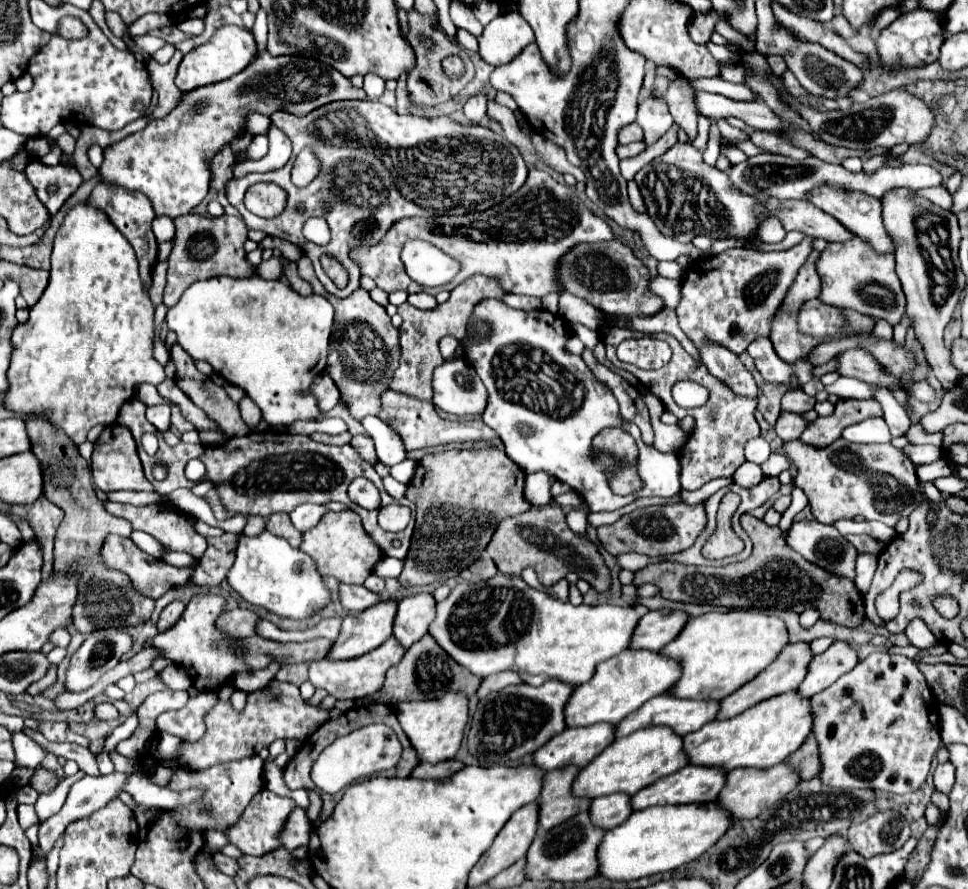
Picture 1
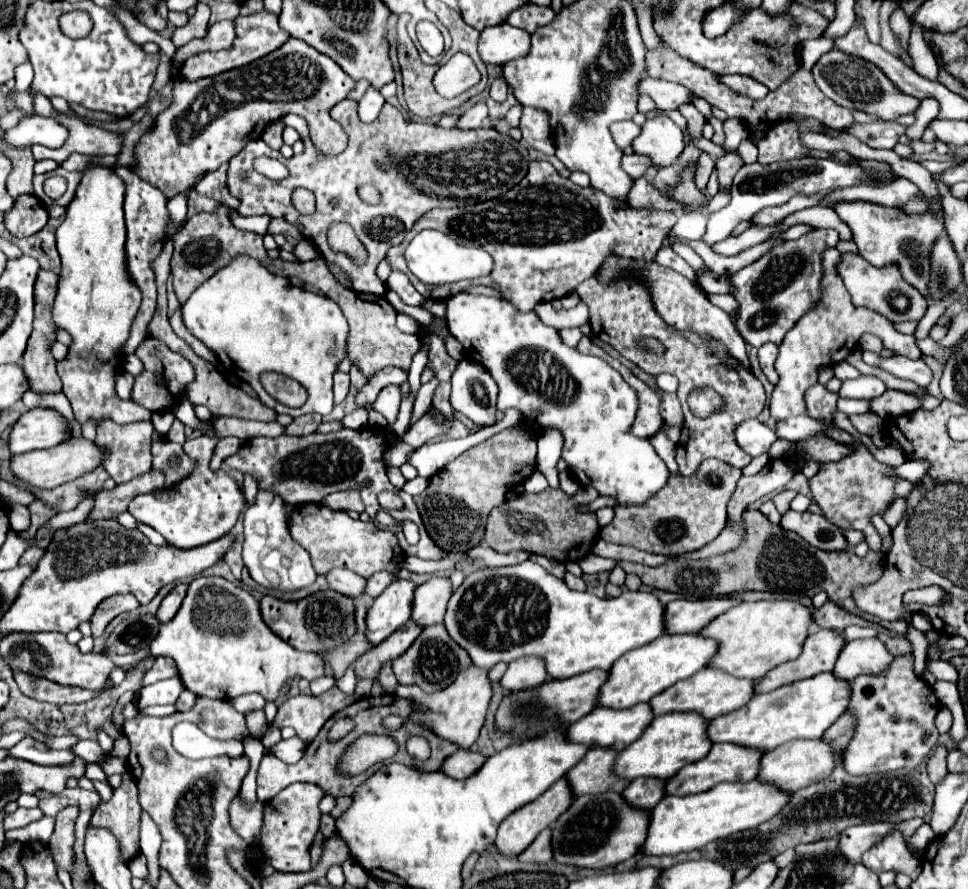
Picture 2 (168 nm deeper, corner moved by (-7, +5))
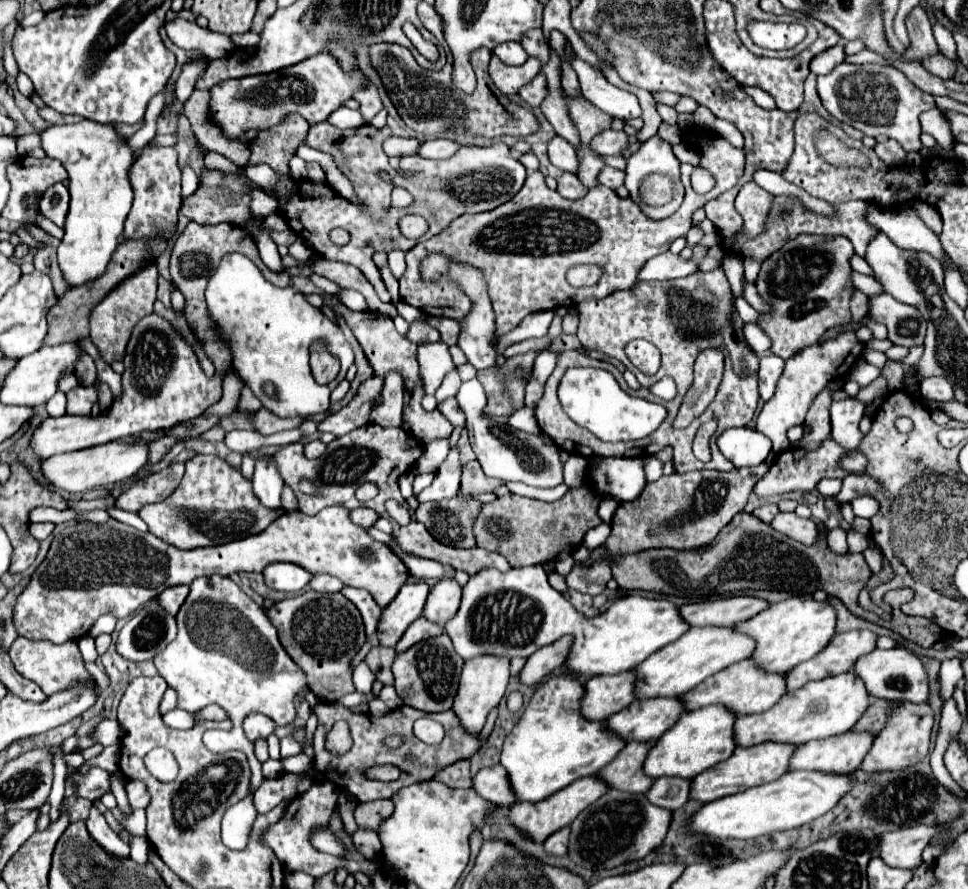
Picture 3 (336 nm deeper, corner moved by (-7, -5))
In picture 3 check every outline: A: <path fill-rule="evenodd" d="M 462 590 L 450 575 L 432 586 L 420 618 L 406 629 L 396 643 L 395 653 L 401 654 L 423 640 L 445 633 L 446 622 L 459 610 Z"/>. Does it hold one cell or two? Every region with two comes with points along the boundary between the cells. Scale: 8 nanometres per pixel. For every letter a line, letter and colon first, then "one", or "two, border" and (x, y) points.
A: two, border (420, 615), (432, 622), (444, 629)

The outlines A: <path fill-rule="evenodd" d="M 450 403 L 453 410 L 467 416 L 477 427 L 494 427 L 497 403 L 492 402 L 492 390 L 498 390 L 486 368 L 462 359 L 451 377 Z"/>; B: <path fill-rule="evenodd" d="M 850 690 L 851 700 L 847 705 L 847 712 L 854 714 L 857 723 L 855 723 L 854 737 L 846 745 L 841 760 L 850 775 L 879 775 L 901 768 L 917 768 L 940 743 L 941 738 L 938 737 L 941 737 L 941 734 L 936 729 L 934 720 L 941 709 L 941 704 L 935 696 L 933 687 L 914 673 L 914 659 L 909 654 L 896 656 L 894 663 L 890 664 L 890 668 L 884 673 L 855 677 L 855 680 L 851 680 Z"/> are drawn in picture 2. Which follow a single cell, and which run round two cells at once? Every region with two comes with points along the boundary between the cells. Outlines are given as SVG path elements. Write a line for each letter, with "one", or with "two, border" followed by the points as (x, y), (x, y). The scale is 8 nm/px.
A: one
B: one

